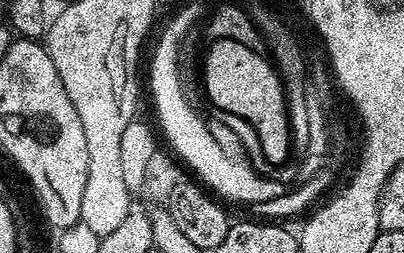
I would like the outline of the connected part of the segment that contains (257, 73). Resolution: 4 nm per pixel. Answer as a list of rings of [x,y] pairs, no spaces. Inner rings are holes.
[[[218,38],[211,43],[208,55],[204,58],[204,90],[210,101],[216,105],[217,111],[234,112],[234,116],[242,116],[258,132],[262,140],[262,152],[266,156],[269,167],[280,166],[289,160],[292,154],[292,131],[289,129],[288,107],[285,105],[284,85],[277,73],[277,68],[265,55],[253,48],[246,48],[236,40]]]

